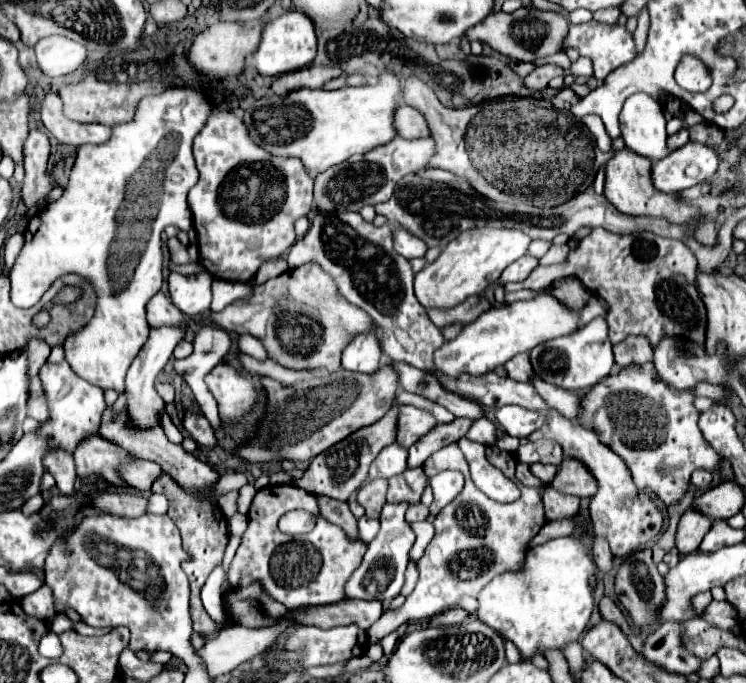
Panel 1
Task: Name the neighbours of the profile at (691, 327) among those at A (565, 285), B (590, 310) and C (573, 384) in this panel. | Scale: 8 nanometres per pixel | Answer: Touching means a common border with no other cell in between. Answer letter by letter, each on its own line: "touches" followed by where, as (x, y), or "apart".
A: touches (570, 277)
B: touches (602, 300)
C: touches (607, 331)

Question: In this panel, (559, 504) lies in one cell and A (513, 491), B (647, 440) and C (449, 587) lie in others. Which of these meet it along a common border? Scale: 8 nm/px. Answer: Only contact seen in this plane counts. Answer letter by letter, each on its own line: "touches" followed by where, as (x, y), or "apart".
A: apart
B: apart
C: touches (544, 507)

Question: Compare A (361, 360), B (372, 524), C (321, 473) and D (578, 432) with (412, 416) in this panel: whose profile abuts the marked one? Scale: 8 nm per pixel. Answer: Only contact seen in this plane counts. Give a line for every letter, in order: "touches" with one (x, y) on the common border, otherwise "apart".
A: apart
B: apart
C: touches (396, 423)
D: apart

